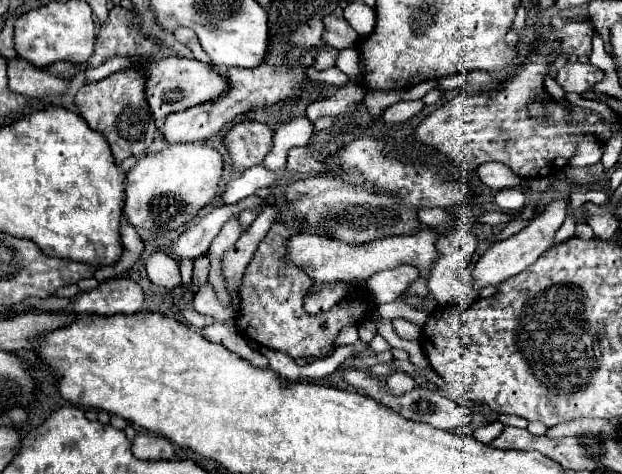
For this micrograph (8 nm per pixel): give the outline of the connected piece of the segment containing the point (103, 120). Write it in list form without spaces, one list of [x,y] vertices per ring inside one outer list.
[[[140,68],[112,74],[112,78],[100,80],[96,84],[84,84],[76,94],[76,106],[82,118],[88,122],[88,126],[104,134],[104,138],[112,148],[116,164],[120,164],[128,156],[144,154],[154,140],[156,126],[154,126],[154,116],[146,106],[144,74]]]

